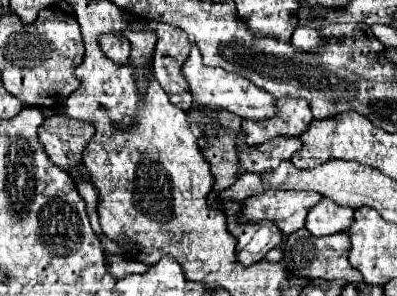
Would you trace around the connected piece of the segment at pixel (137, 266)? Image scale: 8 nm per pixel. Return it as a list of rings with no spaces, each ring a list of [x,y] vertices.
[[[107,256],[107,270],[119,280],[129,274],[145,274],[149,270],[149,266],[141,264],[141,262],[127,262],[119,256]]]

